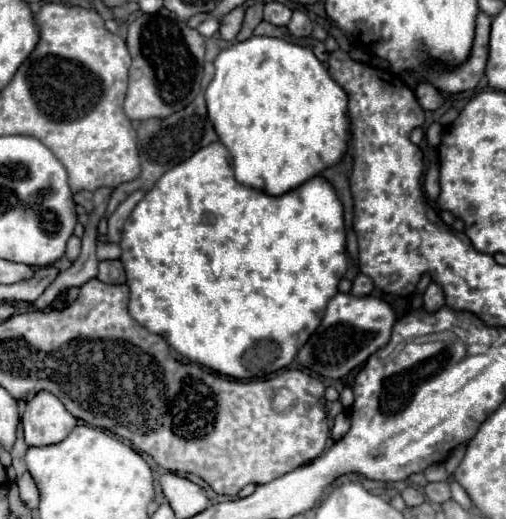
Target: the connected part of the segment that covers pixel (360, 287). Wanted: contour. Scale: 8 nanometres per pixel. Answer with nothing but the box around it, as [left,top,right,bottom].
[351,274,373,296]

